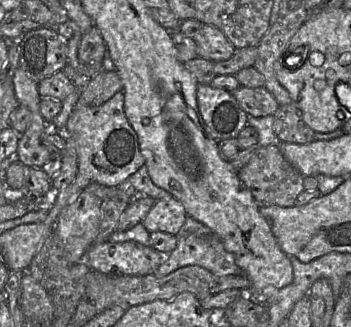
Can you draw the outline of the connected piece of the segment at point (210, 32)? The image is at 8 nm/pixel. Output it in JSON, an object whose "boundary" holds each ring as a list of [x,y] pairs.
{"boundary":[[[202,24],[194,40],[198,57],[213,62],[229,60],[236,51],[225,34],[210,24]]]}

